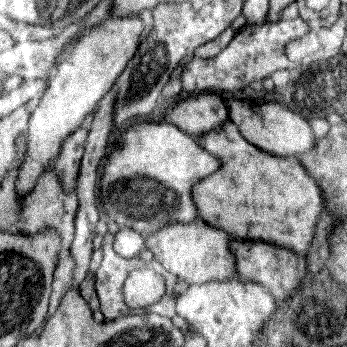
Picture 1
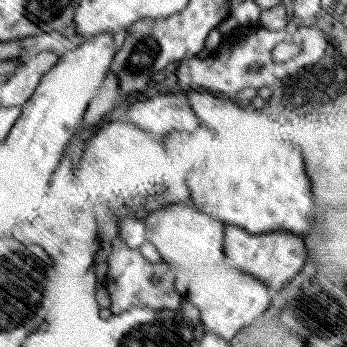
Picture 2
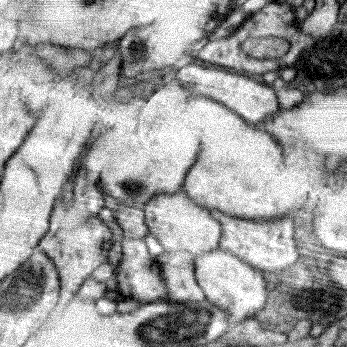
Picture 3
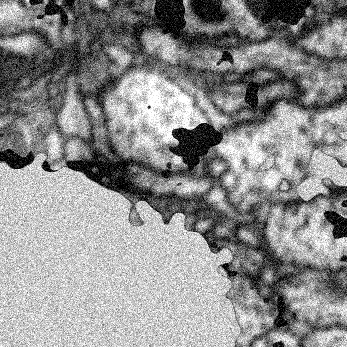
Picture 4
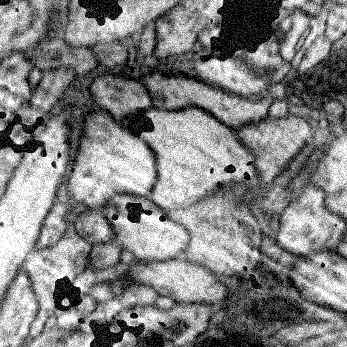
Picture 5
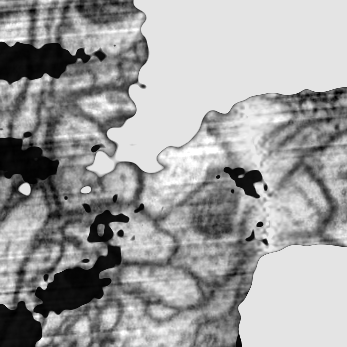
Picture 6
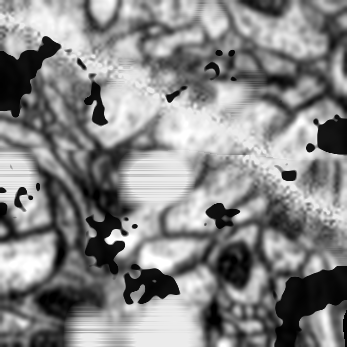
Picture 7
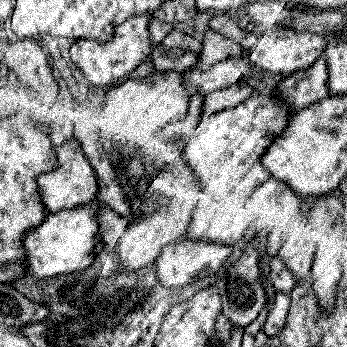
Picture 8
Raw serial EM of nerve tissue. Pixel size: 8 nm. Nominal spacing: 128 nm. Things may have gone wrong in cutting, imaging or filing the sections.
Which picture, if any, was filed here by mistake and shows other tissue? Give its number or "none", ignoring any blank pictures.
4

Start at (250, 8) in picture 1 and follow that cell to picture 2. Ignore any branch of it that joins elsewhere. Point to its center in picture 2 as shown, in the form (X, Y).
(246, 13)

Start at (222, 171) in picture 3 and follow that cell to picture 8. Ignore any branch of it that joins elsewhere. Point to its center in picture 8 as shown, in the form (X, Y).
(225, 152)

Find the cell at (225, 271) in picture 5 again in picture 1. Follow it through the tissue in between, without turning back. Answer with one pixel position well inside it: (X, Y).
(282, 273)

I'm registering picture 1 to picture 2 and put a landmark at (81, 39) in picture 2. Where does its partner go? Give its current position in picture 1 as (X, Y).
(94, 35)

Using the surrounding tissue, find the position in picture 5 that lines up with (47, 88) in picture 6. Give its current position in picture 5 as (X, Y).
(45, 75)

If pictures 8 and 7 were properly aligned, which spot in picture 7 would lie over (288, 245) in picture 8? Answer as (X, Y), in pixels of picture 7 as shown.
(282, 232)

